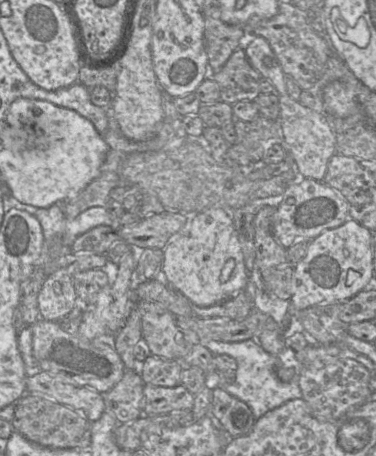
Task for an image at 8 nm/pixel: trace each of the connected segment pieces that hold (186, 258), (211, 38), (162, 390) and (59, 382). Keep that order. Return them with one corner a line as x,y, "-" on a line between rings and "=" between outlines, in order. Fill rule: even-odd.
222,208
187,216
186,224
168,239
162,252
162,272
167,283
197,306
213,306
245,290
244,256
232,217
=
218,1
215,6
202,7
202,13
204,14
204,43
209,72
216,72
239,48
239,40
244,35
245,28
222,21
=
145,384
143,388
143,415
166,414
175,410
192,410
192,395
183,385
160,387
=
40,371
28,375
26,390
28,394
46,397
70,407
90,422
97,421
106,411
104,395
88,387
67,382
48,372

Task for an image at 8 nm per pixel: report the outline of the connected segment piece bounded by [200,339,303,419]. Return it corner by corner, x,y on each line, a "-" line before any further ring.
255,339
241,342
222,342
216,340
200,341
214,355
229,355
237,362
236,379
233,384
219,382
218,385
230,395
245,402
256,419
261,418
268,411
278,408
286,402
301,399
302,392
299,386
300,373
296,373
293,379
287,383
279,380
276,369
280,362
277,356
266,352

